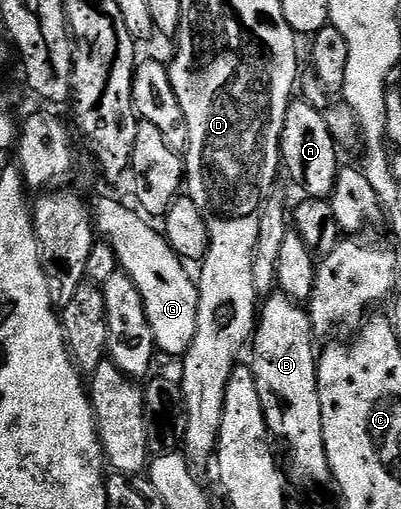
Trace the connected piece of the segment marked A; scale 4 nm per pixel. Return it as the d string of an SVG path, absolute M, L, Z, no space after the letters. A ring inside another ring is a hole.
M292 101L285 116L285 128L281 136L281 162L287 170L303 185L303 194L309 198L330 199L341 169L340 151L335 137L329 132L323 110L311 102Z

